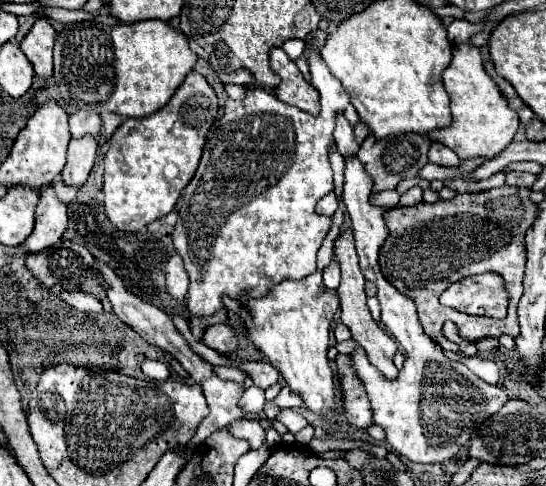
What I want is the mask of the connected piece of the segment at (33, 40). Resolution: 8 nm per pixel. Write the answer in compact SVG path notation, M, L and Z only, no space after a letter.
M39 18L31 32L21 40L19 48L33 64L35 76L41 80L49 80L53 74L53 42L55 42L55 30L49 24L49 20Z

